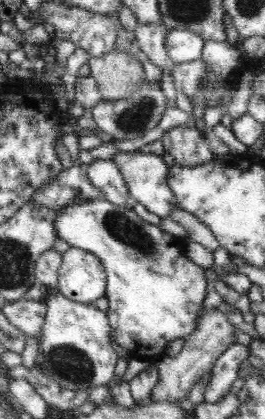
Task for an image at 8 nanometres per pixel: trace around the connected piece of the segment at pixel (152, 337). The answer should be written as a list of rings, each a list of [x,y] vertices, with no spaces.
[[[104,198],[85,201],[59,209],[55,217],[55,234],[65,240],[69,247],[79,247],[95,254],[106,270],[106,297],[109,307],[106,311],[108,322],[119,348],[125,348],[129,359],[156,360],[164,356],[171,342],[187,340],[197,329],[199,313],[207,295],[205,268],[195,264],[186,256],[186,242],[173,234],[163,231],[137,213],[110,203]]]

